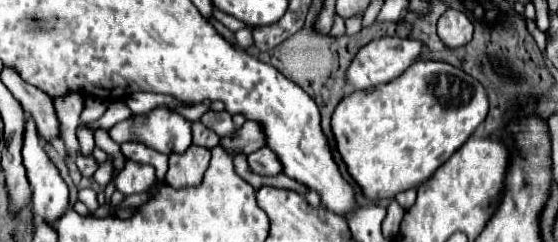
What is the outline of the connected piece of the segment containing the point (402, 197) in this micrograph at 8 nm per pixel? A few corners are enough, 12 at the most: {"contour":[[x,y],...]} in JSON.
{"contour":[[407,189],[395,195],[395,201],[409,209],[415,203],[417,189]]}

